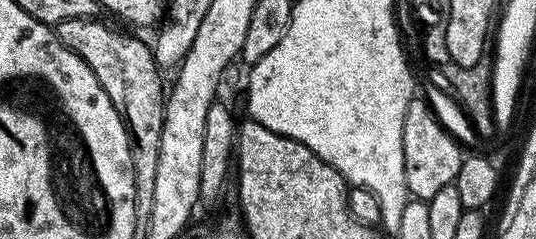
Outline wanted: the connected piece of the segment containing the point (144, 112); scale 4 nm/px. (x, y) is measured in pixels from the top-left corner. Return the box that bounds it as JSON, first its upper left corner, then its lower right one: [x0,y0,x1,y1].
[56,18,164,221]

